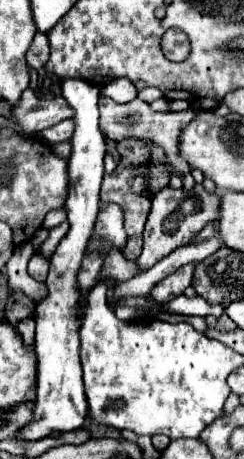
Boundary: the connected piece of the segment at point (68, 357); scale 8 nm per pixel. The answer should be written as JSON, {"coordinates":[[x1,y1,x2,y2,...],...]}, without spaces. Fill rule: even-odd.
{"coordinates":[[78,77,62,81,62,97,74,109,76,131,72,137,72,157,68,161,70,171,70,189,66,199,66,211,70,221,70,231,58,243,52,259,50,273,46,279,48,297,36,305,36,330,34,351,38,355,38,399,36,399,36,417,28,429,20,429,16,439,20,441,38,441,54,431,74,431,80,429,88,411,82,369,80,369,80,325,82,317,76,317,76,301,84,301,76,289,76,271,80,271,80,261,88,249,96,215,100,211,100,185,104,177,104,135,98,127,98,97,100,89]]}

